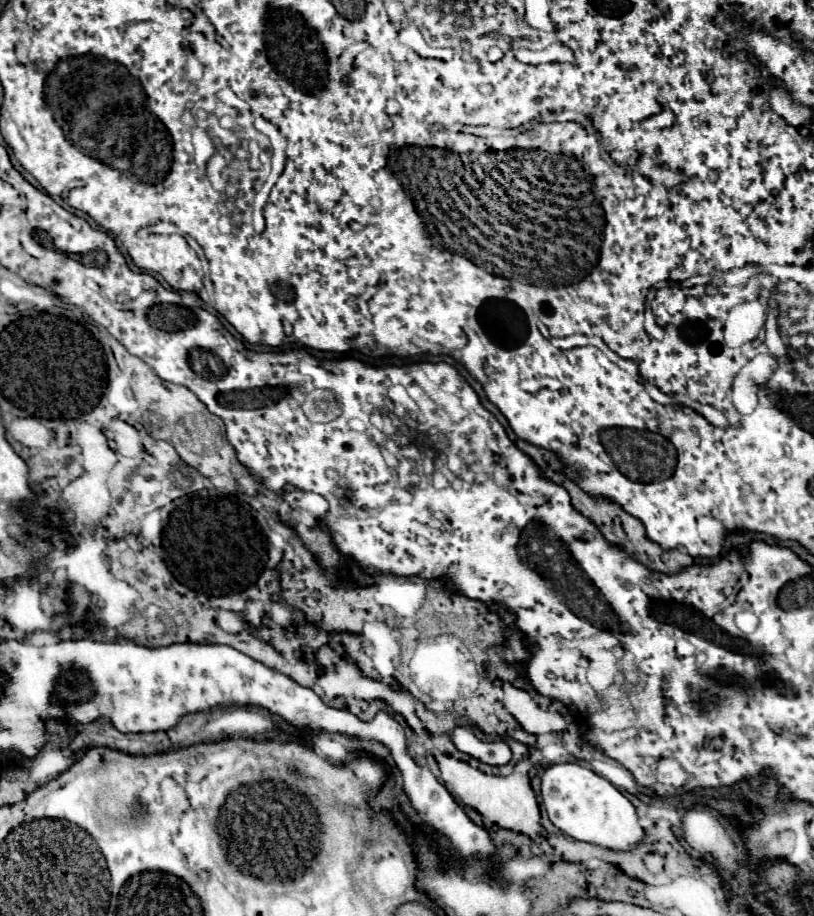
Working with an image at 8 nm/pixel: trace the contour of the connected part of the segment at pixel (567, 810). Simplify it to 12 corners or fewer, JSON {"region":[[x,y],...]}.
{"region":[[581,764],[541,776],[549,820],[613,850],[643,838],[633,804]]}

